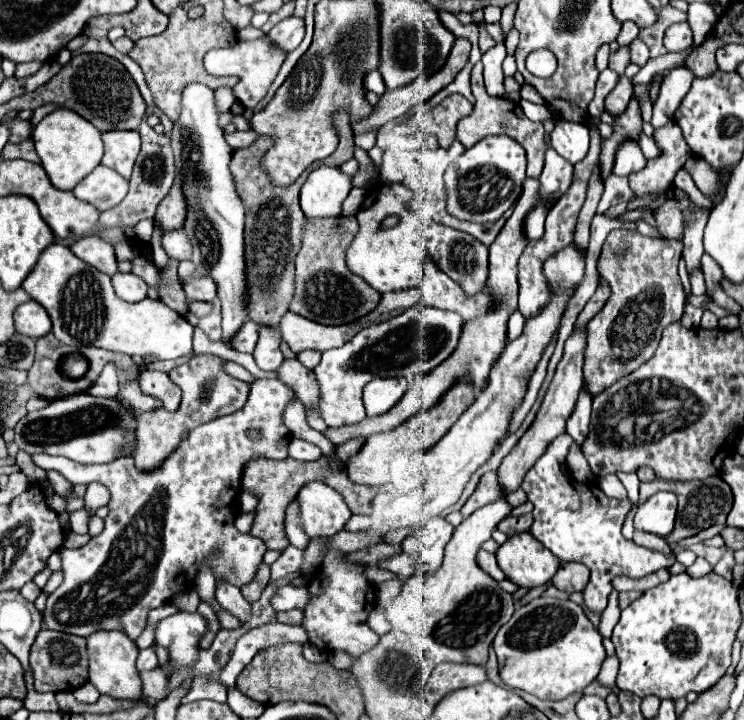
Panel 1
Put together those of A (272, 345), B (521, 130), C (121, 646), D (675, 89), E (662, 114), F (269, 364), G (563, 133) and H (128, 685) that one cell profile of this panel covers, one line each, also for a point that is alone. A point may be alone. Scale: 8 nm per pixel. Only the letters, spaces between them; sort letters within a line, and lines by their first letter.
A F
B
C H
D E
G

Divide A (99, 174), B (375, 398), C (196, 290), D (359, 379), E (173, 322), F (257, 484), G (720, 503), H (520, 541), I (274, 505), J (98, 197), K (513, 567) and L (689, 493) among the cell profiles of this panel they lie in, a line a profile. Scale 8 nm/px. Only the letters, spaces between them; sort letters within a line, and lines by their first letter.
A J
B
C
D
E
F I
G L
H K

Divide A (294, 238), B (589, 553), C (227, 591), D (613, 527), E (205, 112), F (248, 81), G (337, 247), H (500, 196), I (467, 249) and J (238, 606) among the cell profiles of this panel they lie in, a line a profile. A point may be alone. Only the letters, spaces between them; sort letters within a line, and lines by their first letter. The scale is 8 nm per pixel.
A
B D
C J
E
F
G
H
I

